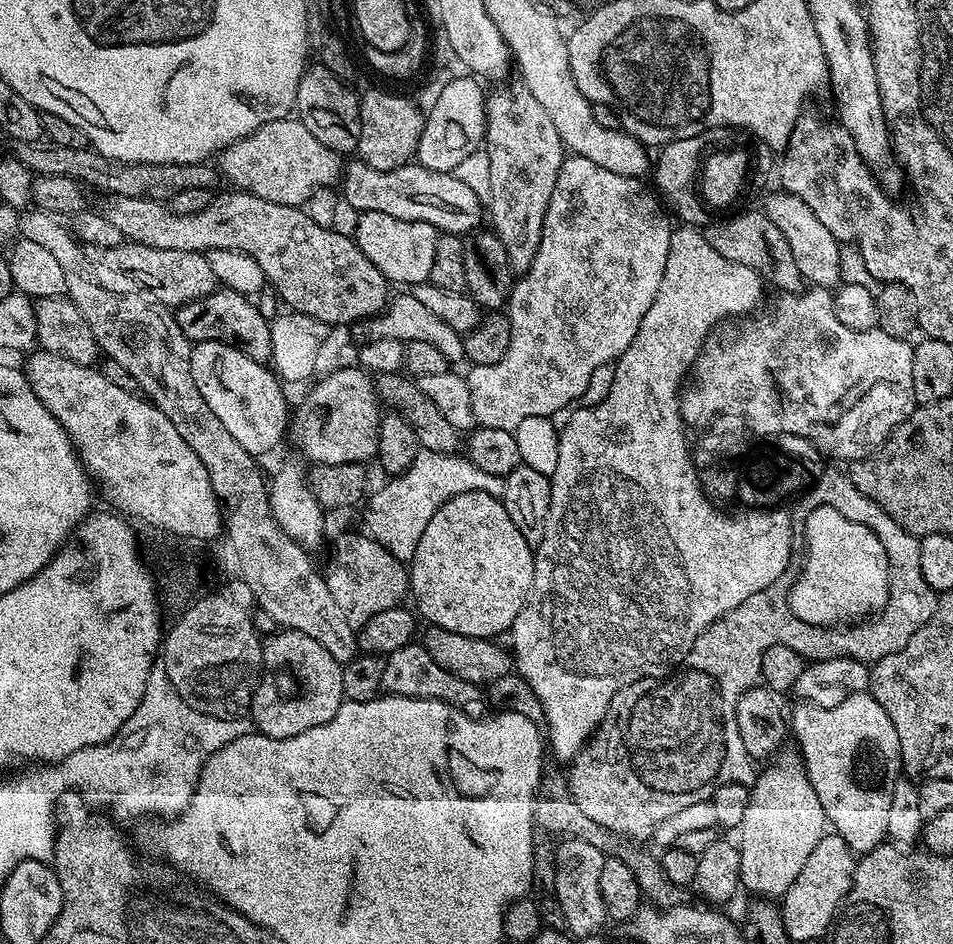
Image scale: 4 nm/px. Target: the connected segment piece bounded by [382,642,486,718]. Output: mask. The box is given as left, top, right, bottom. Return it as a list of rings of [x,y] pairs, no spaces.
[[[420,642],[402,646],[402,650],[394,650],[385,659],[384,669],[382,670],[382,689],[389,696],[409,696],[410,698],[422,698],[423,700],[441,700],[462,709],[468,716],[480,718],[485,715],[484,700],[486,704],[486,696],[485,693],[484,696],[480,693],[483,692],[481,685],[466,682],[455,674],[450,674],[450,670],[442,670],[442,666],[438,666],[438,662],[434,662],[434,658],[430,658],[430,654],[425,650],[423,643]]]

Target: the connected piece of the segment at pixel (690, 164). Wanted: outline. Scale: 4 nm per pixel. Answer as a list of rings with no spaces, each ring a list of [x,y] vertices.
[[[712,127],[702,134],[692,135],[690,138],[672,140],[659,149],[659,156],[654,160],[652,175],[656,180],[655,187],[661,199],[670,204],[669,209],[688,226],[704,226],[709,223],[709,211],[704,206],[698,191],[699,174],[705,154],[712,150],[731,149],[737,142],[735,129],[726,127]]]

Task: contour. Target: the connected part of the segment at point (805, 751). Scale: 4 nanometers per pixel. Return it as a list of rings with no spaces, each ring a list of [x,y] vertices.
[[[868,692],[854,694],[854,698],[846,698],[846,702],[838,702],[838,706],[829,708],[814,706],[807,702],[800,702],[795,706],[797,708],[793,710],[792,714],[790,712],[790,732],[792,736],[796,735],[796,740],[800,743],[798,752],[804,761],[804,770],[810,778],[810,786],[814,786],[814,794],[818,794],[818,802],[822,802],[825,821],[830,825],[831,831],[835,835],[841,836],[846,842],[846,846],[852,848],[853,853],[863,854],[874,850],[879,844],[885,843],[888,834],[890,802],[894,798],[894,786],[902,776],[898,730],[894,730],[894,722],[890,722],[890,714],[886,714],[886,710],[882,710],[882,706],[878,706],[878,702]]]

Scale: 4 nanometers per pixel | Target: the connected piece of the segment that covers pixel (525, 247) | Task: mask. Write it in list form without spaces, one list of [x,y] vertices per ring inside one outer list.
[[[522,82],[515,83],[493,87],[496,89],[487,93],[482,152],[488,155],[488,192],[492,197],[487,197],[486,212],[490,220],[492,216],[491,227],[502,246],[506,246],[513,273],[523,274],[534,262],[534,254],[538,254],[546,210],[566,159],[566,149],[562,138],[558,138],[558,130],[554,130],[554,122],[550,122],[534,94]]]

